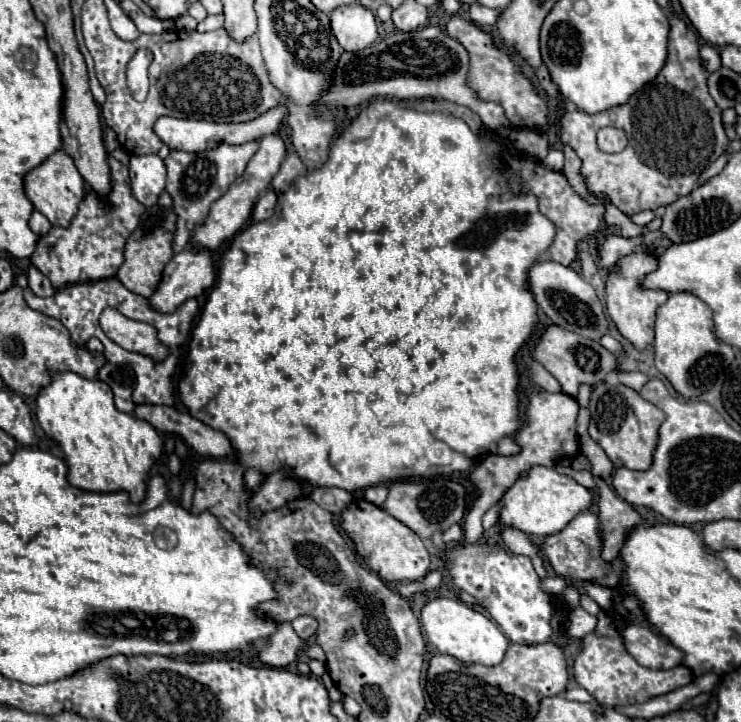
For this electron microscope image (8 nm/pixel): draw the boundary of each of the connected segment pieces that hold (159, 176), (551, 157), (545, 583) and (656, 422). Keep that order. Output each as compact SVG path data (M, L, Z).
M158 154L130 158L132 192L146 208L156 205L166 184L166 166Z
M550 150L548 156L542 160L542 164L552 170L552 172L562 172L562 166L564 166L564 154L560 150Z
M554 576L542 579L541 586L545 592L558 595L567 587L567 583L564 578Z
M600 382L592 388L592 398L590 398L590 436L596 444L602 446L602 450L606 452L606 456L616 464L616 466L624 466L630 470L648 470L652 466L652 456L656 450L656 440L658 440L658 428L664 422L664 412L658 410L656 406L652 406L650 402L646 402L638 392L634 392L632 388L624 386L624 384L608 384L608 382Z

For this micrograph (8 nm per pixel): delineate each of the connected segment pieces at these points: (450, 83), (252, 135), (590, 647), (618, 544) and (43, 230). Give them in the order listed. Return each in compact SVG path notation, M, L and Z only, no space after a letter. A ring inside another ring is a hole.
M426 26L416 32L396 32L382 42L376 42L356 54L344 52L340 64L334 72L334 84L324 94L324 104L330 108L352 108L360 102L368 102L374 98L398 98L398 100L420 100L420 98L434 98L434 100L448 100L460 106L470 108L476 112L486 128L506 128L510 130L508 120L500 104L496 102L482 102L478 96L468 88L468 52L466 48L450 38L442 28Z
M282 100L276 108L268 110L264 116L258 116L256 120L250 120L248 124L216 124L216 122L206 122L206 120L188 120L188 118L170 118L162 116L154 124L154 132L160 136L160 140L172 148L172 150L184 150L184 152L204 152L220 142L226 144L244 144L250 140L258 140L268 134L276 134L280 124L286 118L286 100Z
M590 632L588 636L582 638L582 652L574 662L574 676L578 684L586 688L596 698L596 702L604 706L646 702L654 696L672 692L692 682L692 672L686 666L676 666L672 670L644 668L626 652L622 636L608 638L608 636L600 636L598 632Z
M594 478L600 486L600 502L598 502L598 514L602 522L602 558L610 560L616 558L620 548L624 546L630 532L640 526L644 520L642 516L616 492L610 490L610 486L602 478Z
M34 210L32 218L30 218L30 228L32 228L38 236L46 236L48 230L50 230L50 222L48 222L48 218L46 218L44 214L40 214L38 210Z

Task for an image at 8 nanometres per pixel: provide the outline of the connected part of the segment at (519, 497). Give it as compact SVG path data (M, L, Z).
M534 466L528 470L528 480L518 480L500 500L502 526L514 526L530 536L552 536L566 528L570 520L574 520L580 512L592 506L592 490L580 486L574 478L556 472L554 468Z

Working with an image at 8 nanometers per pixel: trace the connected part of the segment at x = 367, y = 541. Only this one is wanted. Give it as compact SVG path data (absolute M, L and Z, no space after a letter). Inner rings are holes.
M354 500L344 514L338 518L342 530L350 536L354 542L356 552L362 556L362 560L386 582L414 582L428 574L430 568L430 554L416 532L412 532L408 526L392 518L382 508L366 502L366 500Z

